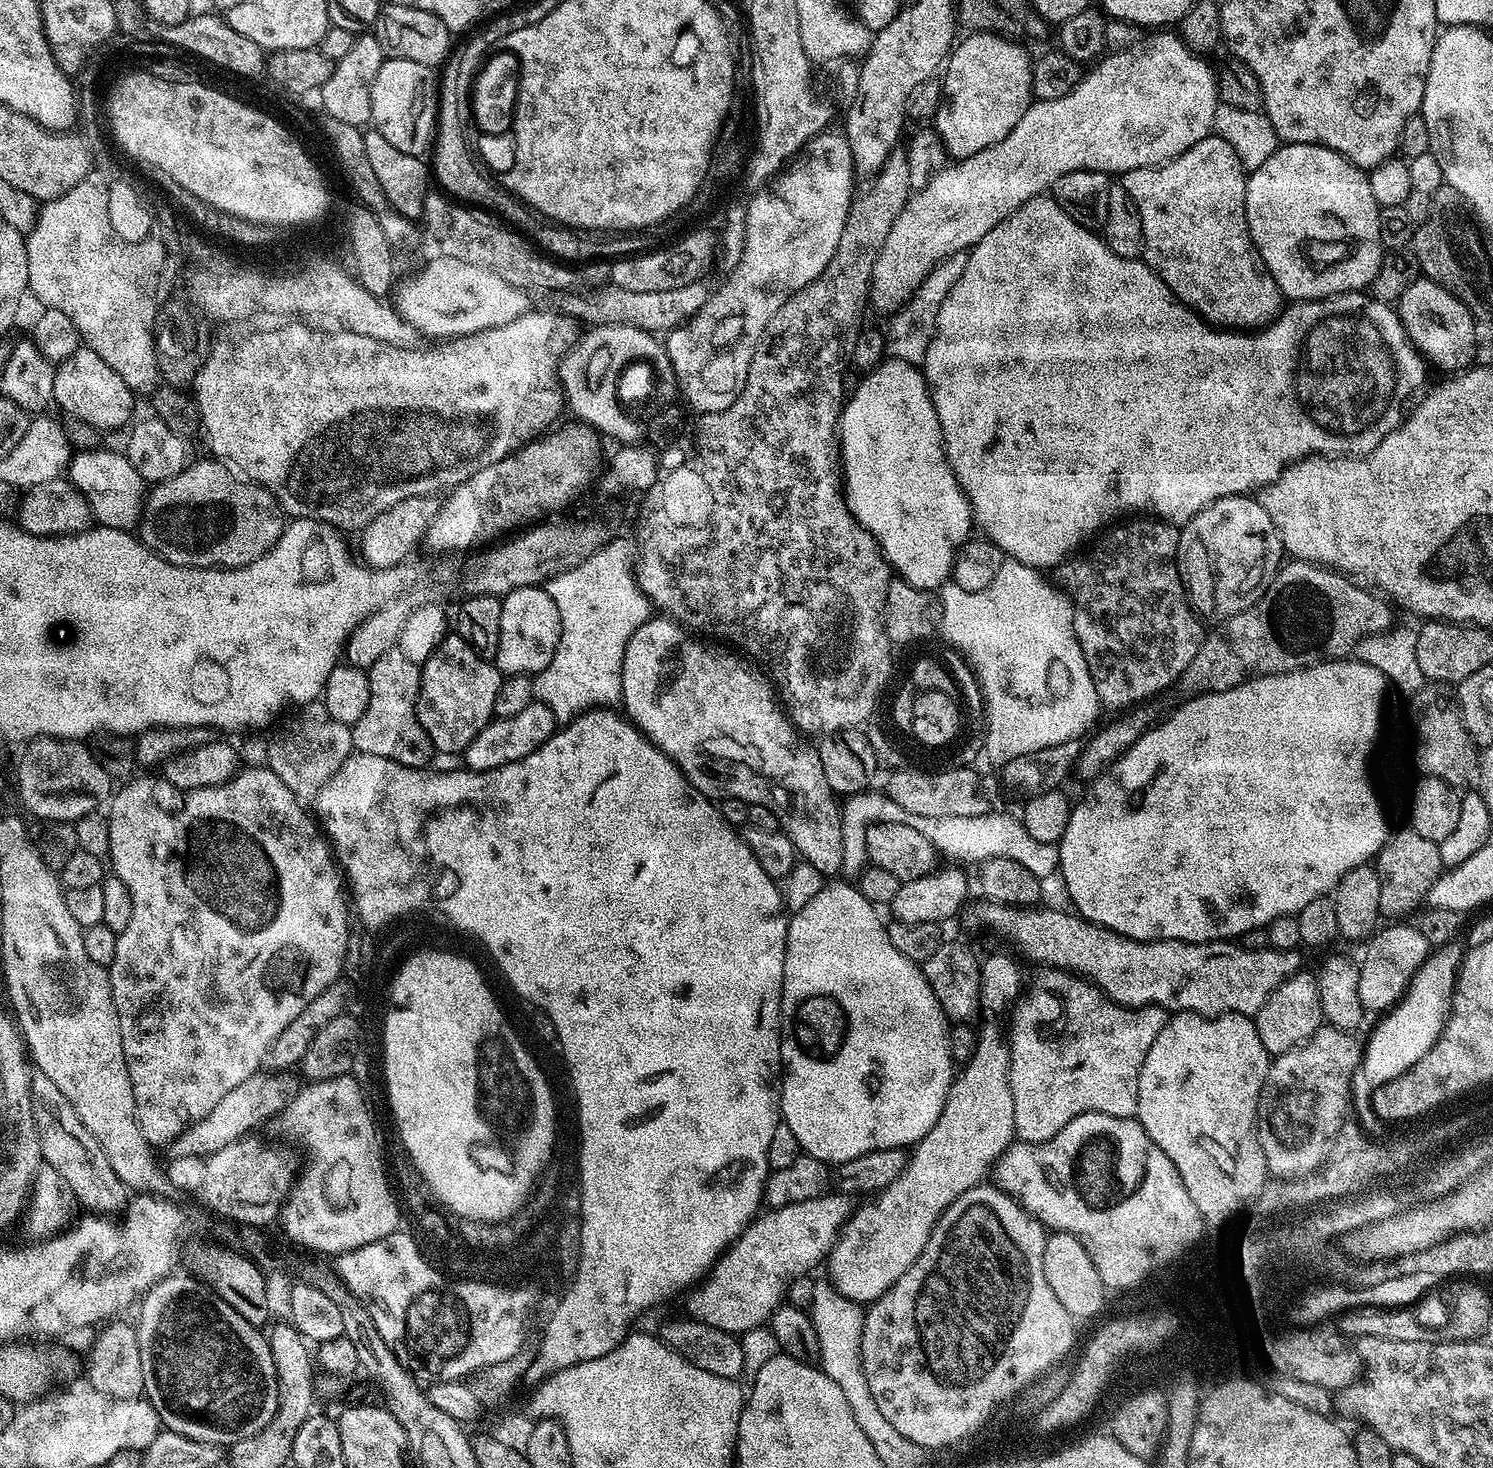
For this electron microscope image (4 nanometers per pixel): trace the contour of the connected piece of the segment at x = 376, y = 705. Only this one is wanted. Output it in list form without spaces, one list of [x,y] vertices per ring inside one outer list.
[[[394,646],[378,662],[367,669],[370,702],[366,714],[351,725],[352,747],[359,754],[370,754],[398,762],[407,768],[427,769],[434,757],[434,749],[426,730],[416,717],[416,699],[420,697],[421,665],[410,662],[398,646]]]

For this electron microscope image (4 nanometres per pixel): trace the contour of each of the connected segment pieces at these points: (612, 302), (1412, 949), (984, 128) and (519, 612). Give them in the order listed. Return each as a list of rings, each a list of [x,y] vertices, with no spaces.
[[[611,282],[605,284],[605,288],[600,288],[597,292],[580,293],[580,290],[576,290],[565,295],[568,297],[565,298],[564,304],[568,307],[569,314],[580,320],[589,320],[587,323],[592,326],[629,324],[643,332],[667,334],[698,314],[710,295],[710,288],[707,288],[704,282],[674,286],[672,290],[649,290],[643,294],[637,294],[634,290],[622,290]]]
[[[1404,922],[1389,923],[1392,924],[1389,928],[1382,929],[1383,927],[1381,927],[1367,941],[1369,944],[1368,949],[1364,952],[1364,960],[1359,961],[1358,994],[1362,998],[1362,1006],[1369,1013],[1384,1014],[1399,1004],[1401,997],[1408,990],[1415,972],[1429,956],[1430,945],[1426,942],[1426,938],[1422,938],[1419,927],[1412,925],[1411,928],[1408,924],[1400,923]]]
[[[973,32],[965,37],[964,41],[961,39],[953,47],[943,69],[942,99],[934,121],[934,131],[940,135],[945,153],[956,162],[970,158],[1006,138],[1006,134],[1014,130],[1018,118],[1022,118],[1022,114],[1034,100],[1032,94],[1034,60],[1031,55],[1028,57],[1020,49],[1021,45],[1017,41],[1006,40],[1002,36],[997,36],[995,32]]]
[[[532,585],[508,592],[501,599],[502,617],[495,666],[501,675],[534,676],[548,668],[561,637],[561,619],[547,589]]]

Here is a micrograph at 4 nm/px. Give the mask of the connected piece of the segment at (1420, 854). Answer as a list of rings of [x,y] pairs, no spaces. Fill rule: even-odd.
[[[1404,826],[1401,832],[1393,831],[1386,843],[1374,857],[1374,867],[1378,874],[1378,902],[1381,913],[1388,918],[1400,918],[1411,908],[1422,904],[1428,897],[1430,886],[1440,877],[1445,867],[1440,857],[1440,846],[1422,838],[1410,826]]]

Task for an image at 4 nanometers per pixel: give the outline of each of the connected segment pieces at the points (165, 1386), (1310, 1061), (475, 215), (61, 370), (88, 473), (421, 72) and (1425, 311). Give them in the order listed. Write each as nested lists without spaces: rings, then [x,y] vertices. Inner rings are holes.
[[[173,1274],[165,1280],[159,1280],[153,1288],[145,1292],[139,1301],[140,1321],[135,1321],[136,1337],[138,1338],[138,1354],[142,1354],[142,1382],[144,1383],[144,1396],[149,1404],[154,1406],[161,1425],[174,1435],[182,1435],[195,1442],[231,1446],[240,1440],[258,1434],[274,1418],[278,1410],[278,1382],[274,1374],[274,1358],[270,1354],[267,1335],[261,1329],[255,1328],[234,1306],[230,1306],[219,1294],[213,1292],[207,1283],[191,1280],[188,1276]]]
[[[1321,1026],[1305,1044],[1275,1057],[1269,1063],[1256,1103],[1256,1137],[1266,1158],[1266,1166],[1272,1165],[1281,1175],[1296,1176],[1296,1173],[1307,1172],[1320,1160],[1328,1144],[1328,1136],[1332,1136],[1337,1124],[1340,1124],[1344,1101],[1352,1099],[1352,1076],[1360,1067],[1362,1057],[1362,1044],[1356,1038],[1353,1033],[1340,1028]]]
[[[429,191],[424,198],[422,223],[428,227],[429,234],[436,239],[437,246],[441,248],[439,251],[443,255],[458,258],[462,262],[474,262],[476,266],[494,270],[494,274],[502,274],[506,282],[519,288],[529,290],[568,288],[564,290],[572,290],[577,287],[576,276],[568,269],[571,267],[537,250],[519,231],[501,222],[491,211],[453,202],[447,195],[435,191]]]
[[[81,346],[77,352],[70,354],[70,358],[55,365],[55,369],[52,398],[55,407],[58,406],[62,411],[68,412],[64,414],[71,419],[89,423],[104,434],[111,428],[120,428],[124,423],[127,425],[133,419],[132,389],[126,386],[126,382],[122,382],[117,372],[106,366],[106,362],[102,362],[102,358],[98,358],[98,354],[94,354],[94,350]]]
[[[103,450],[77,451],[71,457],[66,469],[67,479],[84,495],[92,511],[93,521],[102,528],[122,528],[132,530],[140,523],[140,513],[144,510],[146,499],[146,481],[140,477],[138,470],[128,461],[127,455],[116,452],[102,452]]]
[[[385,59],[378,78],[370,90],[371,123],[398,150],[418,157],[429,151],[437,131],[438,76],[435,71],[418,62]]]
[[[1418,278],[1406,289],[1406,294],[1398,302],[1398,315],[1409,340],[1429,365],[1437,364],[1452,374],[1464,370],[1473,363],[1472,355],[1477,355],[1477,321],[1472,319],[1470,310],[1450,290],[1438,282],[1427,278]]]

